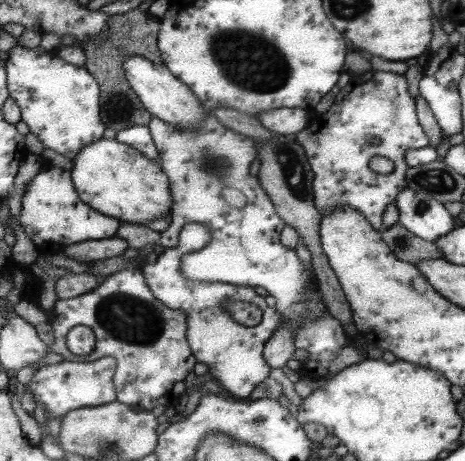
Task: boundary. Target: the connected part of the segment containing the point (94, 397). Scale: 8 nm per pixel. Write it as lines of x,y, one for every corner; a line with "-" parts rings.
111,357
97,359
91,363
73,363
73,361
61,361
55,365
41,367
33,379
27,383
29,391
33,397
45,405
45,413
51,419
63,419
67,413
75,409
87,409
87,407
99,407
117,401
117,391
115,391
115,371
117,371
117,361

